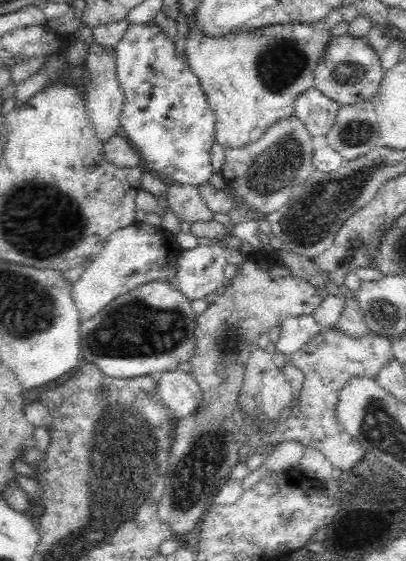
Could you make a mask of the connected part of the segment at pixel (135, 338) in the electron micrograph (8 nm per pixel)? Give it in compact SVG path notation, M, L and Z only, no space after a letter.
M170 277L158 278L120 294L93 318L82 321L79 328L81 354L84 360L100 366L100 371L106 376L114 378L134 378L174 370L177 364L187 362L197 348L194 346L196 318L197 313L190 307L190 299L181 293L176 283Z

